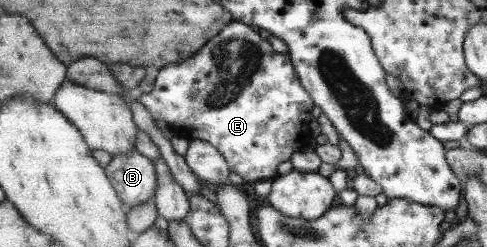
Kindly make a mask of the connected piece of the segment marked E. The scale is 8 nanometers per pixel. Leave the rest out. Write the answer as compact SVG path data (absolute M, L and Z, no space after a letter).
M233 21L206 41L191 57L157 70L152 90L143 93L137 100L154 120L166 122L170 135L187 141L198 139L211 143L227 158L231 171L245 182L271 180L272 176L277 176L276 164L289 160L292 152L308 150L314 142L314 136L308 132L314 102L299 78L294 76L292 65L288 54L275 52L268 41L260 37L257 29Z

